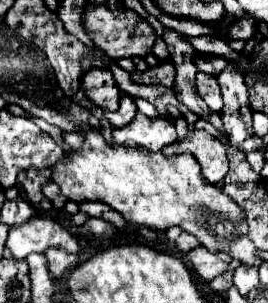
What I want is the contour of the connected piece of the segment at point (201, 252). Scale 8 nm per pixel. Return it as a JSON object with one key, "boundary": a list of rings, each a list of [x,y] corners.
{"boundary":[[[197,246],[193,250],[189,250],[189,260],[191,260],[191,266],[193,270],[197,272],[199,278],[203,280],[213,280],[215,276],[223,274],[227,270],[227,264],[229,264],[229,254],[225,252],[209,252],[205,246]]]}

